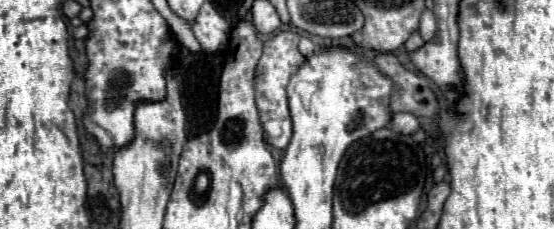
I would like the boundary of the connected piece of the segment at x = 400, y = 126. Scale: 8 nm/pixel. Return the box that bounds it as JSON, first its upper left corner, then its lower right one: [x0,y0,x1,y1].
[391,114,421,134]

